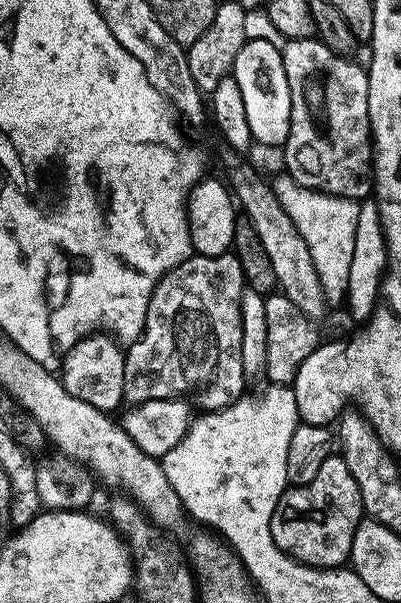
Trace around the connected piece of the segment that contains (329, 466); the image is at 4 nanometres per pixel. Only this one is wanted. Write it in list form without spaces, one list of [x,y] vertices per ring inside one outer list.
[[[331,454],[323,466],[315,473],[315,478],[306,484],[298,484],[285,489],[279,498],[279,506],[275,506],[275,514],[271,518],[271,538],[275,538],[275,546],[283,550],[301,564],[309,564],[312,568],[339,568],[350,559],[352,539],[356,528],[363,519],[359,482],[347,470],[347,462],[339,454]]]

